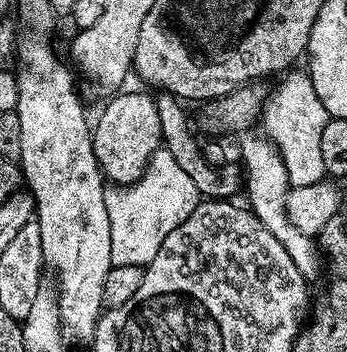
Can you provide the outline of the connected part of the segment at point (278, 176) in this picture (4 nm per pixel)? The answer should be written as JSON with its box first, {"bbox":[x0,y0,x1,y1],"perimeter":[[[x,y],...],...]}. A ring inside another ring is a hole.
{"bbox":[241,134,324,278],"perimeter":[[[246,134],[241,137],[241,140],[243,139],[243,165],[241,164],[241,167],[244,169],[244,192],[245,195],[250,195],[249,207],[254,216],[260,218],[260,222],[264,222],[264,226],[268,226],[268,230],[272,230],[272,234],[276,234],[276,238],[282,243],[284,250],[288,250],[288,258],[292,258],[292,262],[296,262],[296,270],[300,270],[300,274],[304,277],[313,278],[321,268],[323,271],[324,260],[320,255],[320,248],[315,237],[306,236],[300,230],[296,230],[296,226],[292,226],[292,222],[288,218],[286,199],[291,185],[288,170],[285,169],[284,162],[281,160],[281,154],[274,142],[267,139],[265,135],[250,135],[254,134]]]}

